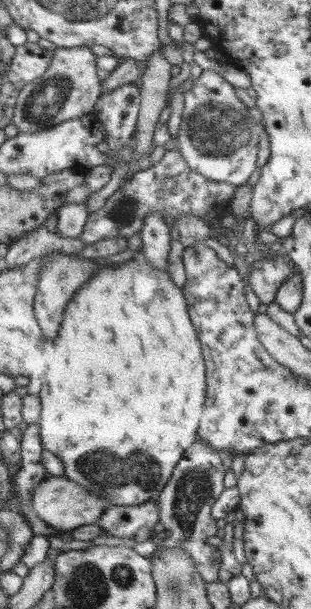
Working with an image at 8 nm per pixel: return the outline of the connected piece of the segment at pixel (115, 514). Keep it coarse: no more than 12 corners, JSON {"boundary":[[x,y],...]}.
{"boundary":[[156,499],[104,509],[103,535],[133,545],[150,540],[160,516]]}

